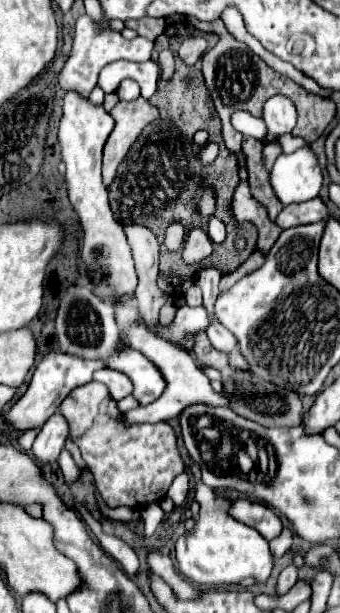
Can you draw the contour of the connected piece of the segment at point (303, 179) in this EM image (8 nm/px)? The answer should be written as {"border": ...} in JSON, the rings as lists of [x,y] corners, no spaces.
{"border":[[[305,144],[303,148],[295,150],[295,154],[281,154],[271,168],[271,184],[273,184],[275,194],[279,196],[279,200],[285,206],[293,204],[293,202],[305,202],[305,200],[315,198],[323,184],[323,170],[321,170],[317,154],[311,150],[311,146]]]}

